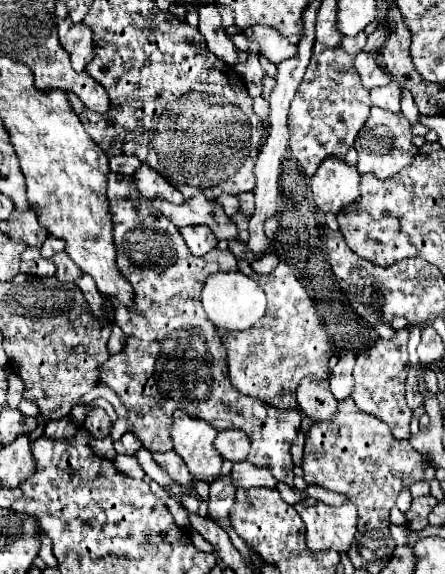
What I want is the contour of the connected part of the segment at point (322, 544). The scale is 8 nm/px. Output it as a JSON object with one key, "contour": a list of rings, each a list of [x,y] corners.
{"contour":[[[304,499],[294,505],[306,523],[306,547],[310,551],[332,549],[346,553],[356,535],[356,505],[346,501],[340,507]]]}

